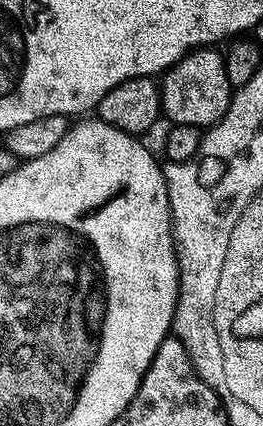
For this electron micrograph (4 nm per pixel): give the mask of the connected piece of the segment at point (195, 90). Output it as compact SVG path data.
M198 48L189 51L184 58L164 71L159 89L161 112L166 119L170 118L170 123L198 128L214 126L227 112L231 97L224 53L217 48Z

